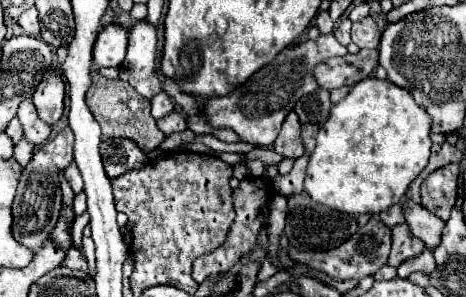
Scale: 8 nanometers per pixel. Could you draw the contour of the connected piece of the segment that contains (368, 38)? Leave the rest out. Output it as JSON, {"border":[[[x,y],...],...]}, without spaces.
{"border":[[[366,17],[352,25],[352,41],[362,49],[376,49],[380,43],[380,29],[372,17]]]}

